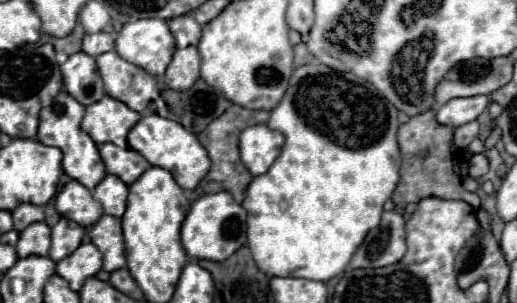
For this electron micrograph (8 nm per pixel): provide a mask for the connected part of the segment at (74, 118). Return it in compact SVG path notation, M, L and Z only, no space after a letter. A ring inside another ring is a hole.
M60 91L54 99L52 105L44 107L40 111L40 127L38 127L38 141L44 145L54 145L64 153L62 159L62 167L66 171L68 177L80 181L84 187L94 189L98 185L98 181L104 179L106 169L104 169L104 161L98 153L96 143L90 139L90 135L86 135L80 129L80 121L84 117L84 107L76 101L70 99L70 95L66 95L66 91Z

